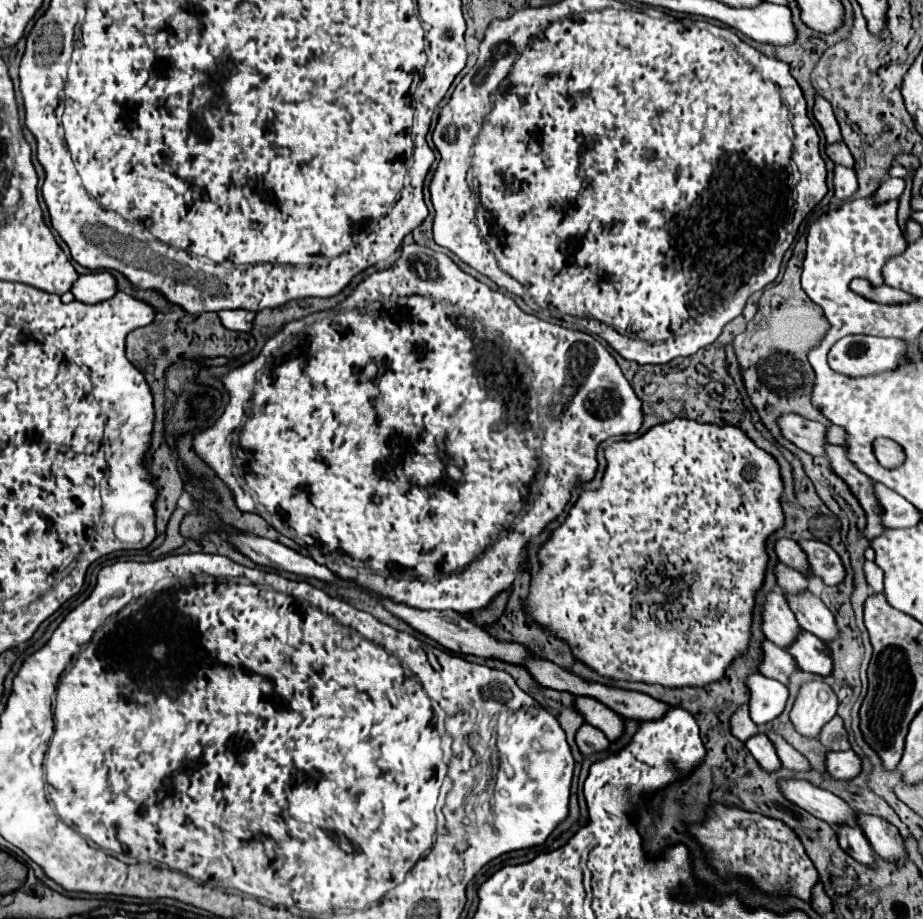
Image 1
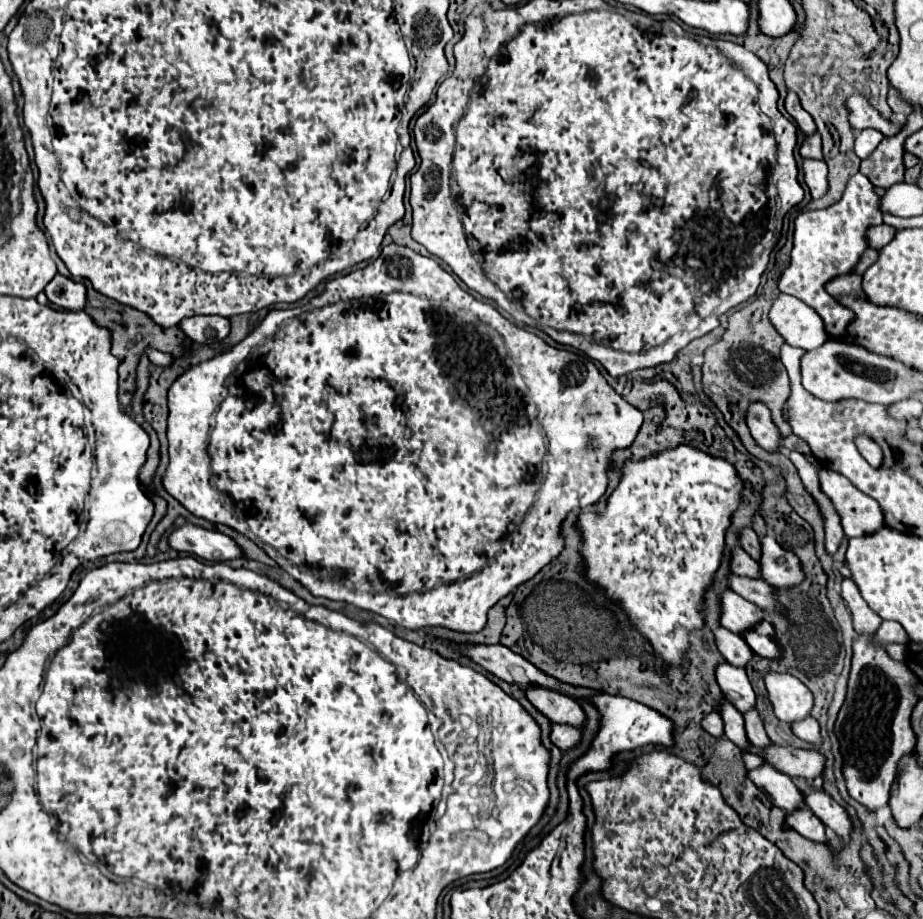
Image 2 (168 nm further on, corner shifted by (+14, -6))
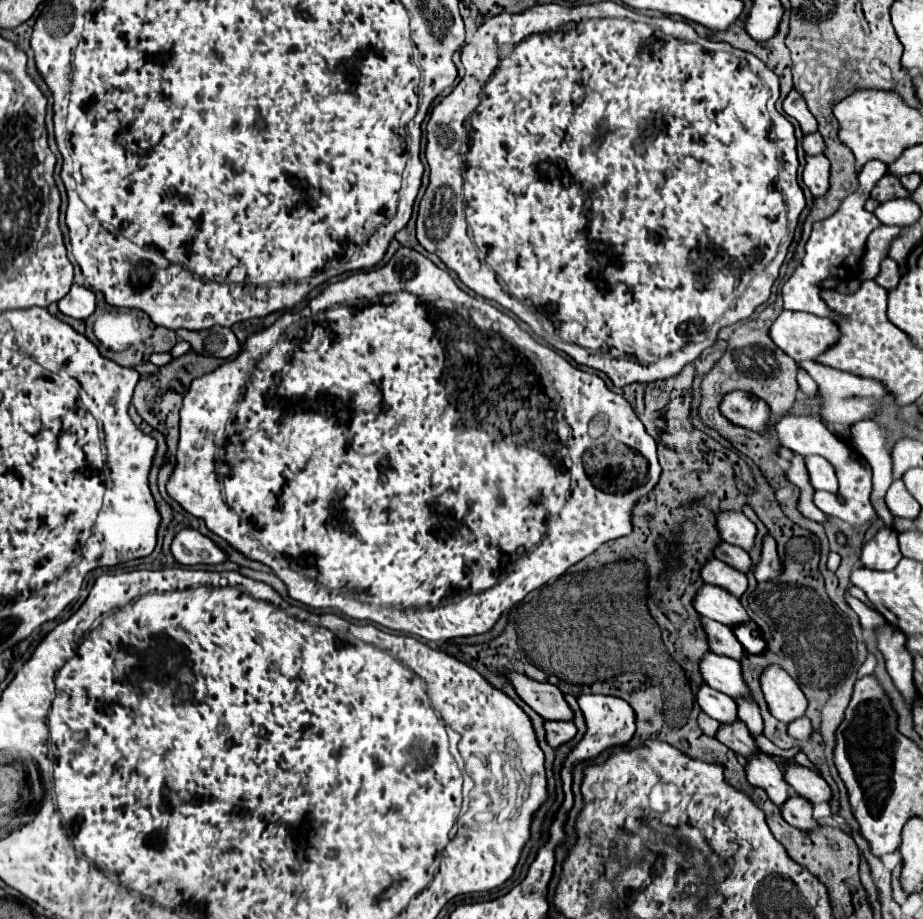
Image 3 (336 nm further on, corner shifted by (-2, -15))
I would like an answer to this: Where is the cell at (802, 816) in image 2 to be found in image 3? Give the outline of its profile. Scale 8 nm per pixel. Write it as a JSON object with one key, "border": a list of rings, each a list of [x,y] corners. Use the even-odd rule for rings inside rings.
{"border":[[[792,795],[792,799],[784,803],[782,817],[792,827],[798,827],[802,831],[814,831],[818,827],[818,821],[812,815],[812,805],[804,797],[798,797],[798,795]]]}

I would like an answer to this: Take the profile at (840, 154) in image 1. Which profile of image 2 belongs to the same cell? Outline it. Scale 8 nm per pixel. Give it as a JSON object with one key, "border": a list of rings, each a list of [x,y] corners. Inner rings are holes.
{"border":[[[814,132],[814,134],[804,138],[804,142],[800,144],[800,154],[802,154],[802,158],[822,160],[822,142],[820,142],[820,134],[818,132]]]}

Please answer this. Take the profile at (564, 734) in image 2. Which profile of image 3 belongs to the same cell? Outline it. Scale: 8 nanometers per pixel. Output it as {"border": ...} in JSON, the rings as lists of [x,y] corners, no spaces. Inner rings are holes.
{"border":[[[546,721],[546,739],[548,743],[556,749],[576,737],[576,725],[574,723],[564,723],[564,721]]]}

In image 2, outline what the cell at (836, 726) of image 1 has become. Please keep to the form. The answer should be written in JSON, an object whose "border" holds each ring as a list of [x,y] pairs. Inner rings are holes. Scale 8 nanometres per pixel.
{"border":[[[808,716],[808,718],[804,718],[804,720],[798,720],[798,722],[792,722],[790,724],[790,728],[792,728],[792,732],[798,736],[798,738],[802,738],[802,740],[806,740],[806,742],[812,742],[812,744],[820,744],[820,726],[818,726],[818,722],[812,718],[812,716]]]}

